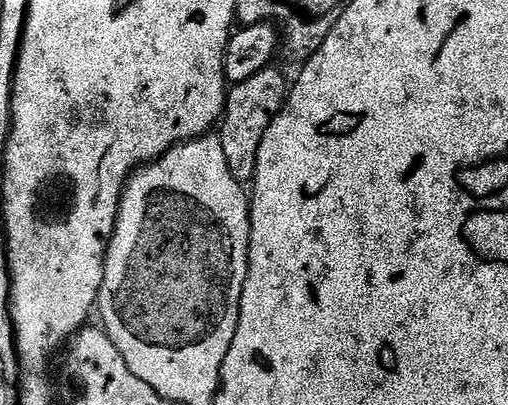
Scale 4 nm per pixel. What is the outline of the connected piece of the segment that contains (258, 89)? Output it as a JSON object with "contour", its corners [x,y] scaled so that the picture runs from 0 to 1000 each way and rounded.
{"contour":[[[545,163],[510,173],[510,183],[494,183],[486,202],[470,202],[449,220],[431,333],[439,380],[447,388],[447,410],[478,459],[488,457],[498,442],[510,400],[510,360],[518,353],[518,331],[526,331],[526,311],[533,311],[533,301],[561,264],[569,220],[571,210],[565,198],[561,207],[561,188]]]}

